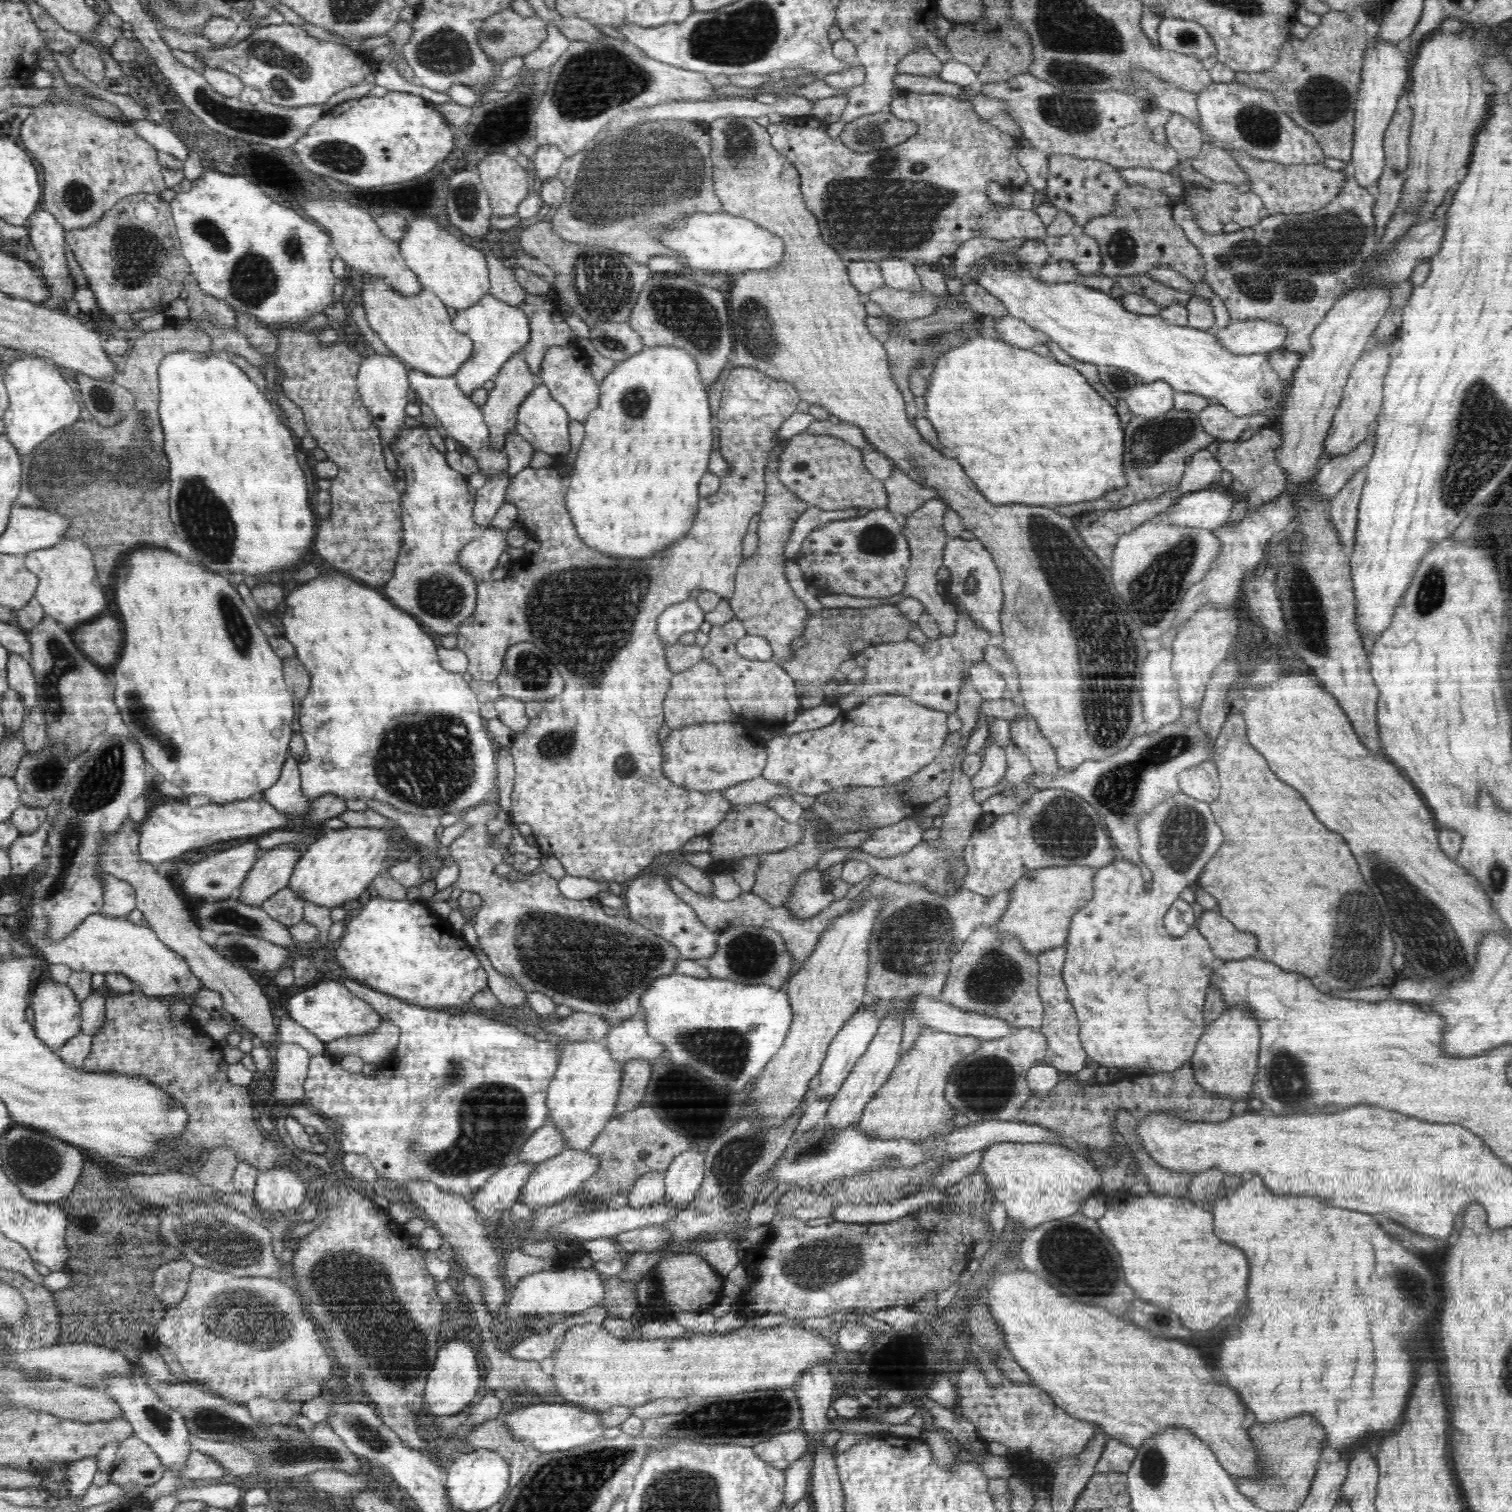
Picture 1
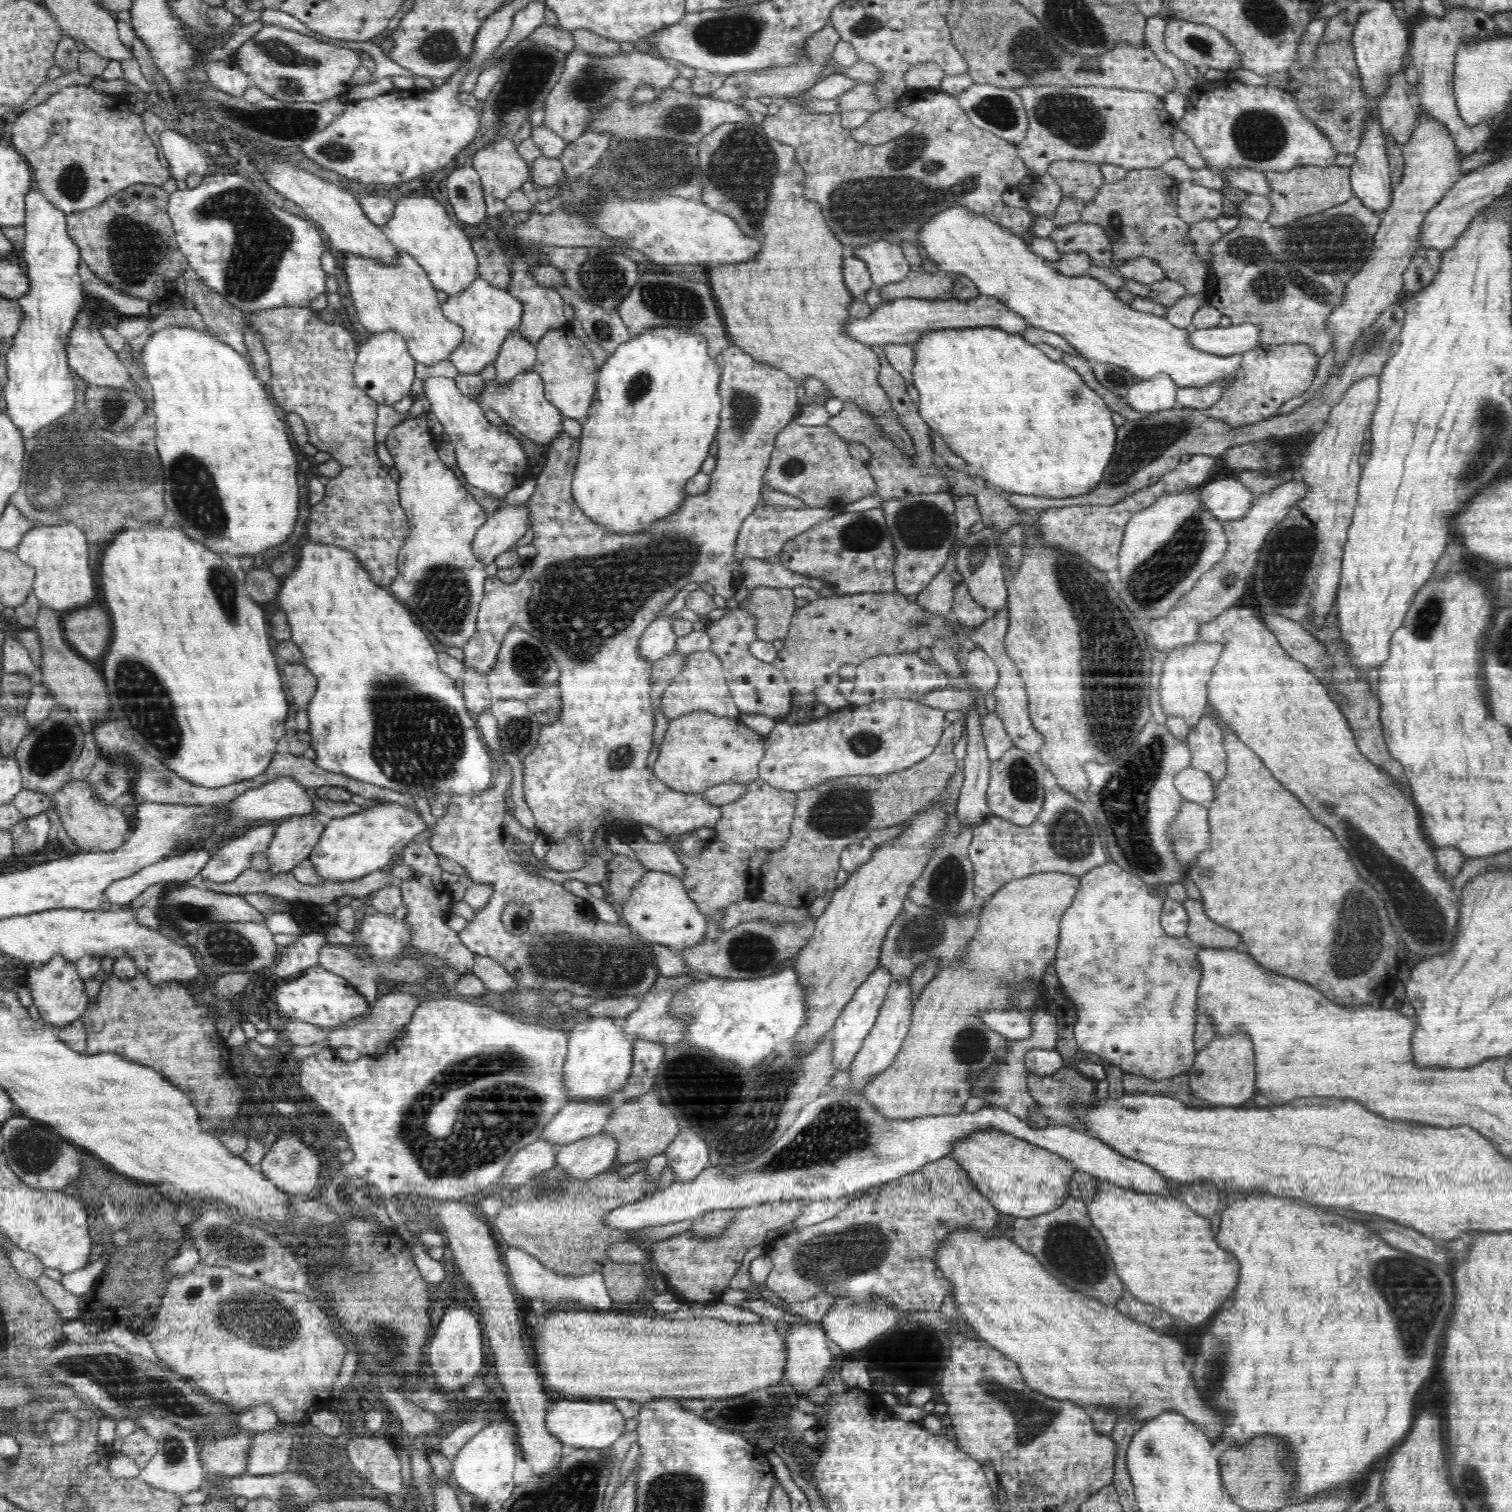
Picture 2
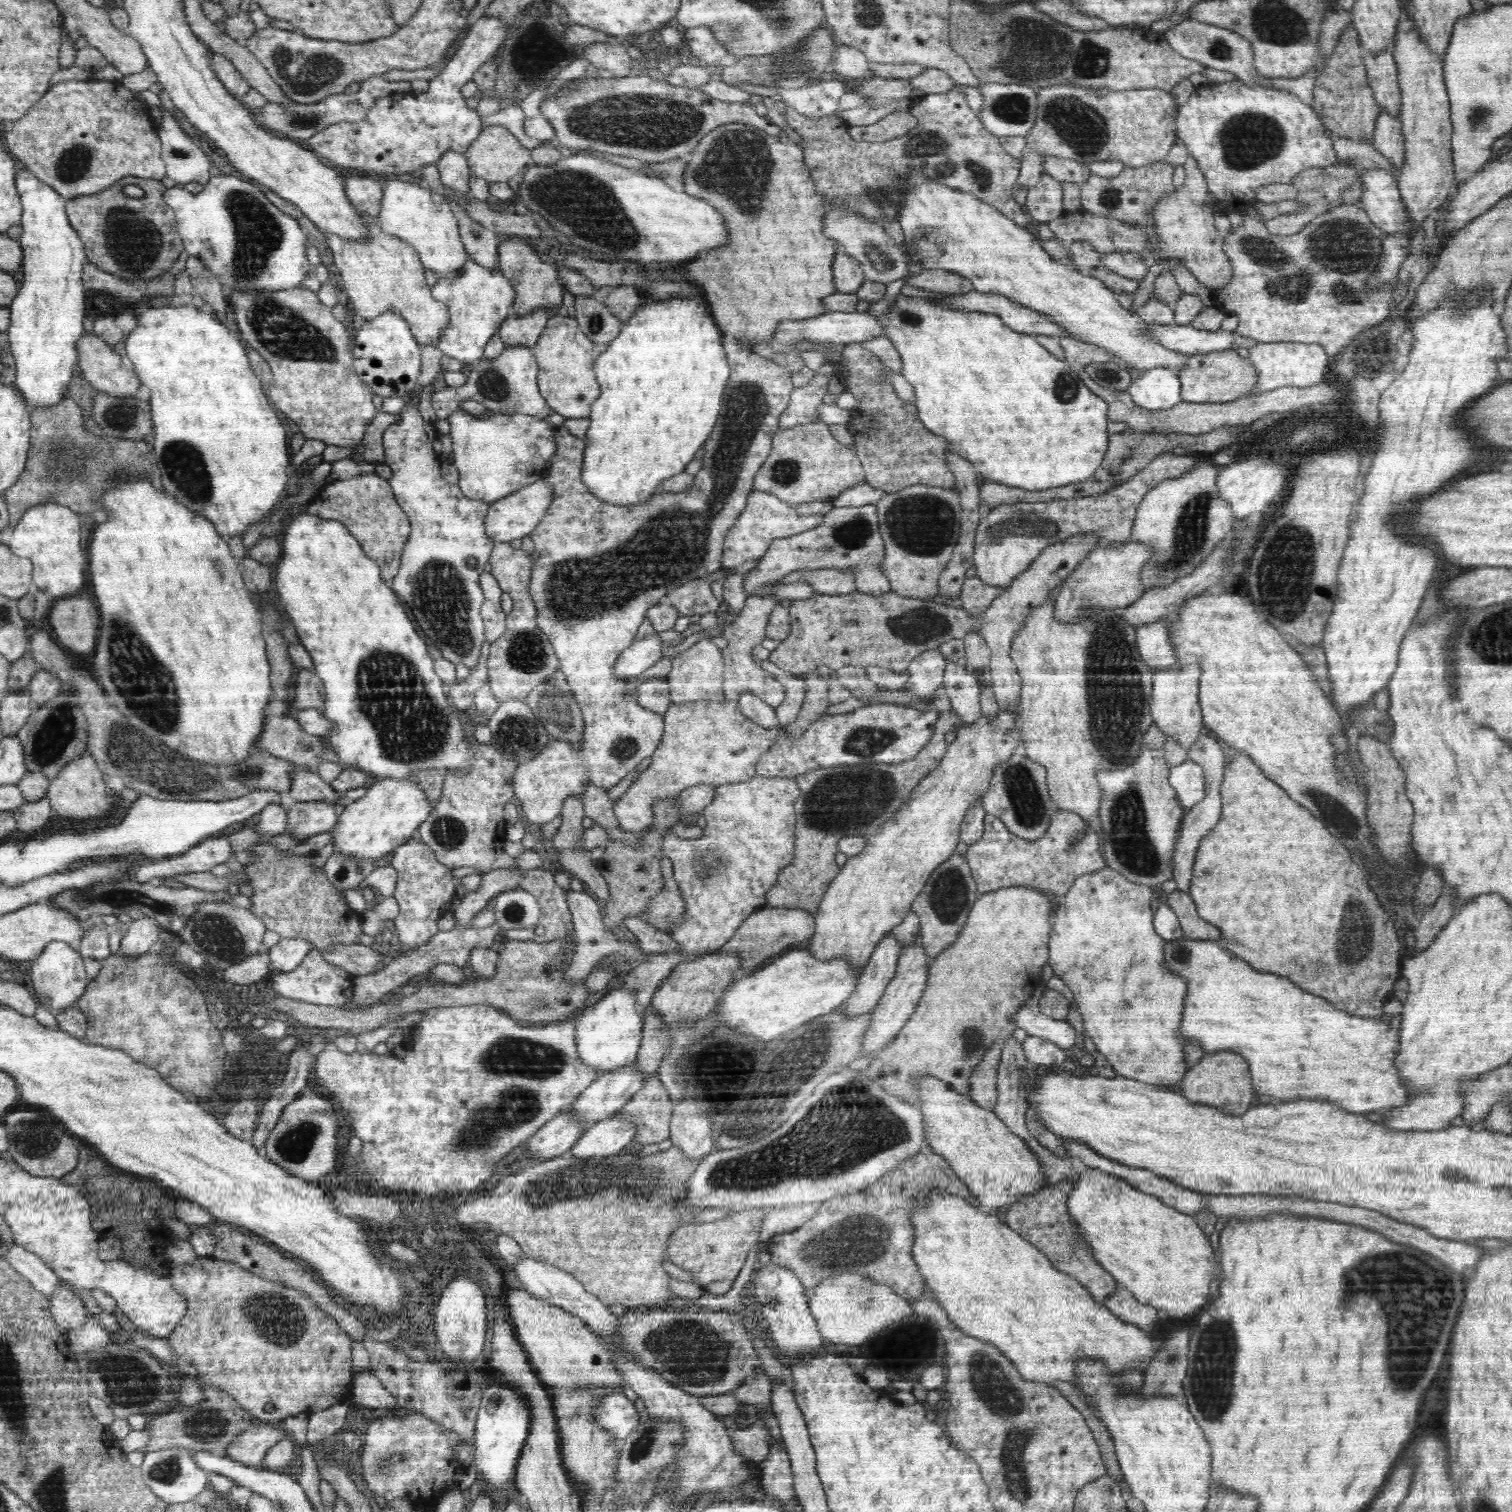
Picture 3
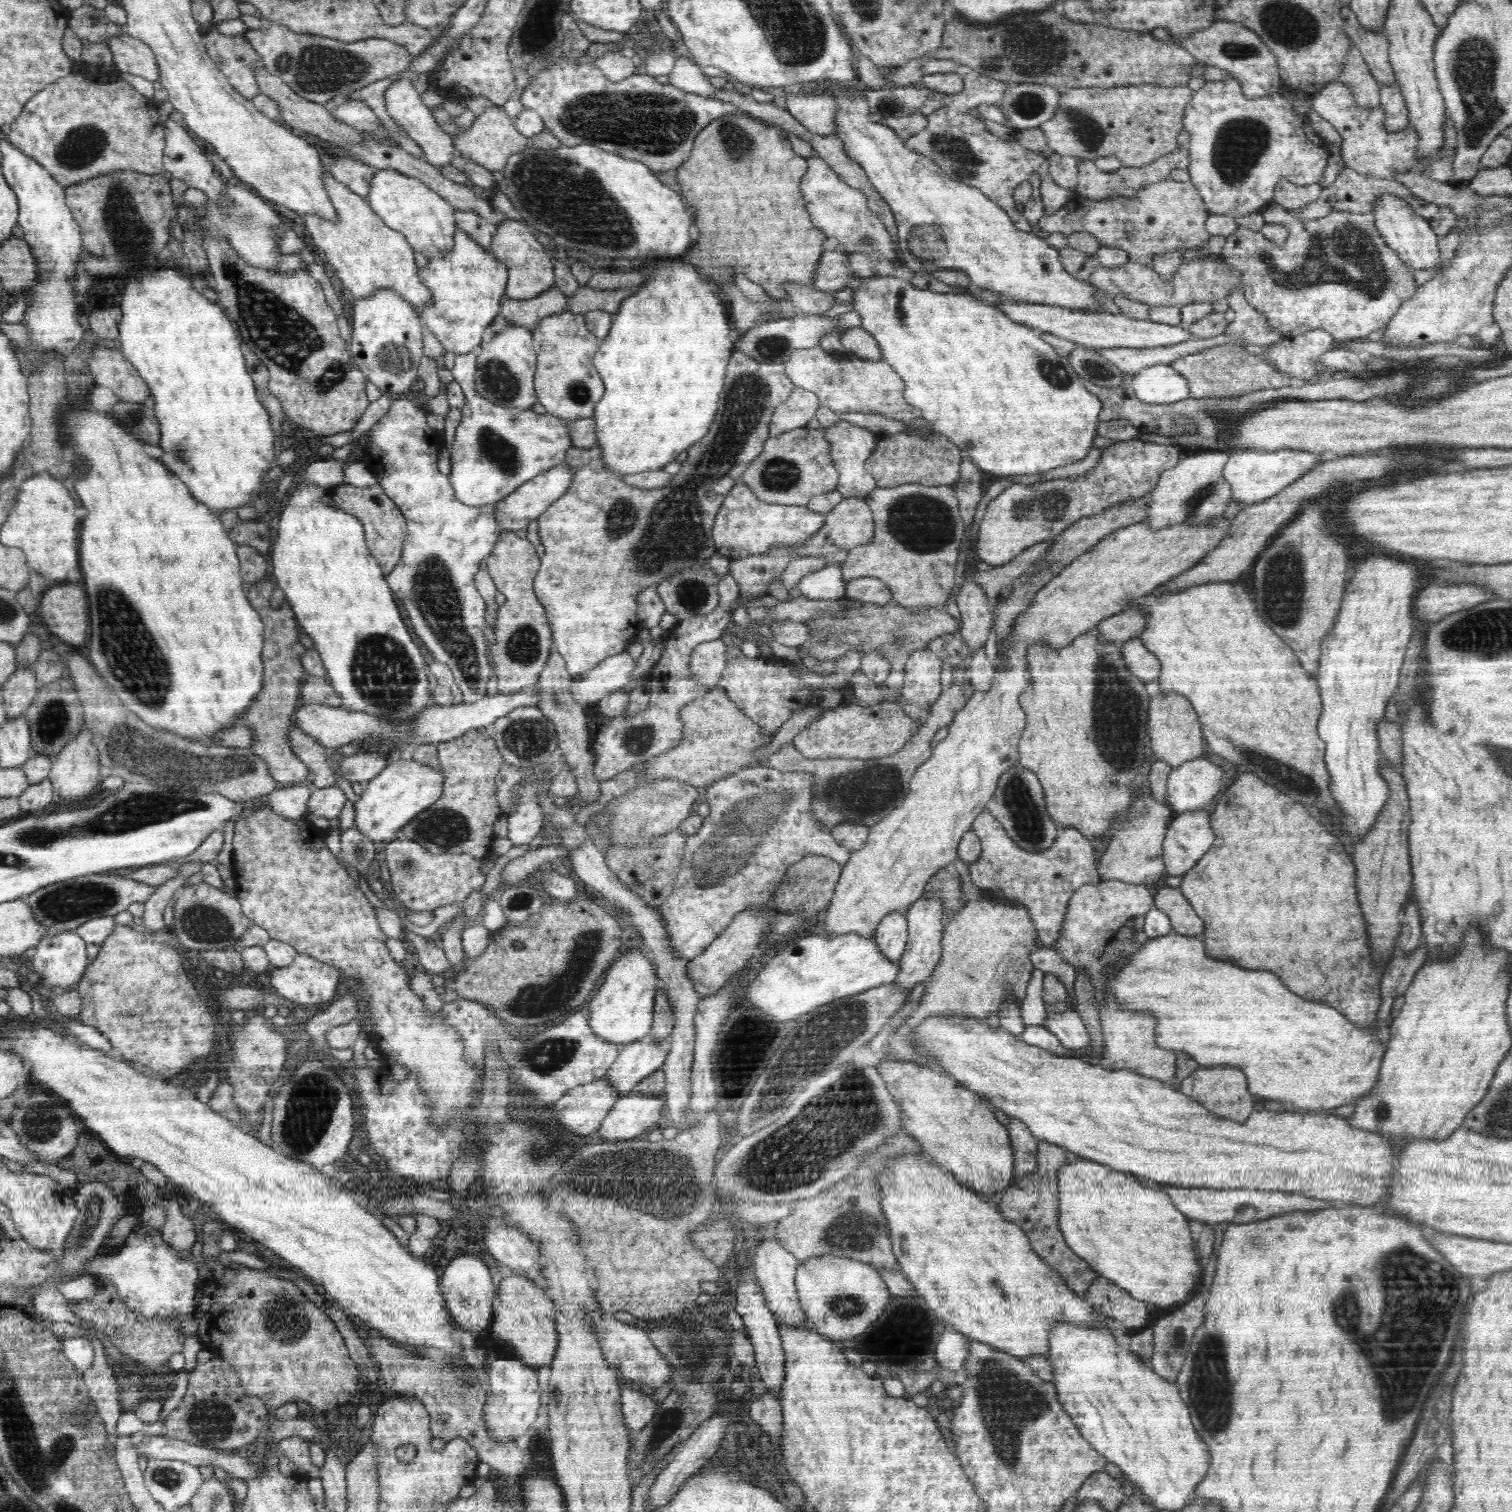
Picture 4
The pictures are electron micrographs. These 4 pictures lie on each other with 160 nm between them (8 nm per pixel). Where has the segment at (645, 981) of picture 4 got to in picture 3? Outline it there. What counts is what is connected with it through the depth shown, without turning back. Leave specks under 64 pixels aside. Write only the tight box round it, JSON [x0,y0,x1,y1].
[576,982,644,1072]

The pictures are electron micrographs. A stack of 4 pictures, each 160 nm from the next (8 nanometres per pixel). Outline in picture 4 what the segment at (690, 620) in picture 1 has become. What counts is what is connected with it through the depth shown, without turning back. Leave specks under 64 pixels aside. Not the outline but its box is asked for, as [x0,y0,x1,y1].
[571,651,636,707]

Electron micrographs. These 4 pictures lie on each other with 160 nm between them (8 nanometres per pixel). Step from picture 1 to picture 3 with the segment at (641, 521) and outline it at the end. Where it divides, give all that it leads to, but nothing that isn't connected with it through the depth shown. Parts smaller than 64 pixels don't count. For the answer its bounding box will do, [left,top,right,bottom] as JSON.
[582,300,730,506]

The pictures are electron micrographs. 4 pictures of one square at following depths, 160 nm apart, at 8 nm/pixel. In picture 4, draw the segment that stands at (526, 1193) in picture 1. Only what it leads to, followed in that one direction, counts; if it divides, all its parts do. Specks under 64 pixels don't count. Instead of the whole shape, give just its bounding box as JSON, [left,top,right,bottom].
[597,1091,665,1141]

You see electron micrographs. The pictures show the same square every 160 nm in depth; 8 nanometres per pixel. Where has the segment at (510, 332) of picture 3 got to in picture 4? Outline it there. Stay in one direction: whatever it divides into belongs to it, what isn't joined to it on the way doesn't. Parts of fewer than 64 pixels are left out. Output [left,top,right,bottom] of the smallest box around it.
[500,288,566,332]

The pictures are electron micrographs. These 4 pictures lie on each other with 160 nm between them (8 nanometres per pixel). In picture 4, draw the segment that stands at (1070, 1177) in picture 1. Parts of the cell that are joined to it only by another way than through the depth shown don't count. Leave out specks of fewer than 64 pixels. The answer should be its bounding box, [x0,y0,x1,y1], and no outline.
[876,1052,1015,1196]

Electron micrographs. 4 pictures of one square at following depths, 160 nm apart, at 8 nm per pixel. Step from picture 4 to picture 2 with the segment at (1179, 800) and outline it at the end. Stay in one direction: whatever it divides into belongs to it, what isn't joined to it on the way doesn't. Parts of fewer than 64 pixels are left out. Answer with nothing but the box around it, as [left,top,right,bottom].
[1175,766,1215,804]

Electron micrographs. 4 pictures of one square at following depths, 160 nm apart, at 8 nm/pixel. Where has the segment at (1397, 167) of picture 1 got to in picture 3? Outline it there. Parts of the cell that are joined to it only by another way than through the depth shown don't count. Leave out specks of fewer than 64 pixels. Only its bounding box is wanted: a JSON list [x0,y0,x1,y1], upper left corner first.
[1363,50,1401,117]

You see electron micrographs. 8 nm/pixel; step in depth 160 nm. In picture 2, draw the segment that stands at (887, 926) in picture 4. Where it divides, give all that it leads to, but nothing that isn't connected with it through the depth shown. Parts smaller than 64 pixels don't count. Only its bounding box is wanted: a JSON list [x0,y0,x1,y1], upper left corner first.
[827,965,891,1072]

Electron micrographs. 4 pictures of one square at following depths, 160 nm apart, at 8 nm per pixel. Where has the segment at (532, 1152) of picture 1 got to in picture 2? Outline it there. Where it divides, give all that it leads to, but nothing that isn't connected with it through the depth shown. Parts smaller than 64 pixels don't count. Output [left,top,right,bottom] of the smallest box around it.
[540,1092,620,1146]

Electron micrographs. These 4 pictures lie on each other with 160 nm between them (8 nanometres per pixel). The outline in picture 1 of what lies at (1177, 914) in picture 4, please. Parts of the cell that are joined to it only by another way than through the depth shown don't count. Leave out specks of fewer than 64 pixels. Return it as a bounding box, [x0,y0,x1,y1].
[1196,910,1258,962]

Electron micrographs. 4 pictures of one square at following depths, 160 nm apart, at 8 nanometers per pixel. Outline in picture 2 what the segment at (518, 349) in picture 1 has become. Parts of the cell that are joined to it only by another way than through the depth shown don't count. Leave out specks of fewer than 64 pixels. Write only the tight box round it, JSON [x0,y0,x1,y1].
[441,278,523,377]

